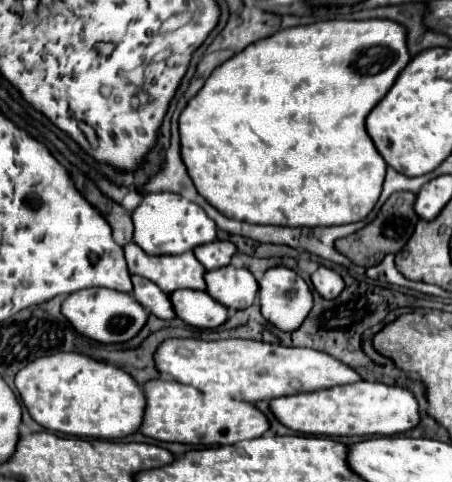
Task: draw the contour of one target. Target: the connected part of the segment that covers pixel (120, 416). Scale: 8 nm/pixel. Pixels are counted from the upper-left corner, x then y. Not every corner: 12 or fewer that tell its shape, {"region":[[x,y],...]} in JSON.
{"region":[[78,352],[16,374],[52,432],[118,440],[144,422],[144,388]]}

